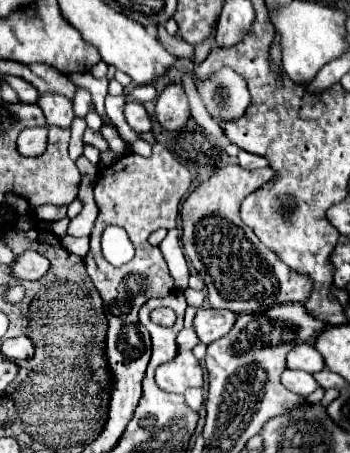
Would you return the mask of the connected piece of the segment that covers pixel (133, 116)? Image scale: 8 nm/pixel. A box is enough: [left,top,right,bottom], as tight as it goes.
[125,101,151,133]

